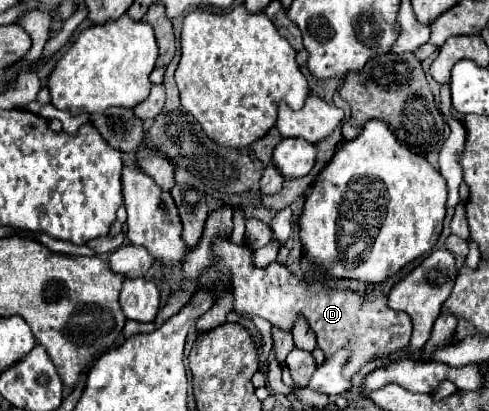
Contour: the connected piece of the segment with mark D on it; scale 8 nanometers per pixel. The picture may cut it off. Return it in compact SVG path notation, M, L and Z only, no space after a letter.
M218 238L212 248L220 256L218 264L214 264L214 266L230 278L230 284L232 284L232 290L234 290L234 310L236 312L248 312L248 314L262 316L268 322L274 322L276 326L286 328L286 330L292 328L292 322L294 322L296 314L304 314L308 318L308 322L310 322L310 328L314 330L314 334L318 338L318 348L324 352L326 358L332 356L340 348L350 348L350 360L346 364L346 376L350 376L350 378L370 358L374 358L374 356L388 356L388 354L396 352L398 348L408 346L408 342L410 342L412 336L412 320L410 320L410 316L406 316L406 312L392 310L386 304L386 296L382 296L382 294L374 294L368 300L366 296L360 296L356 292L340 292L340 290L328 292L328 290L324 290L324 286L320 282L310 284L310 282L298 280L284 264L278 264L278 262L272 262L266 268L254 268L252 266L252 250L248 246L232 244L230 240Z

